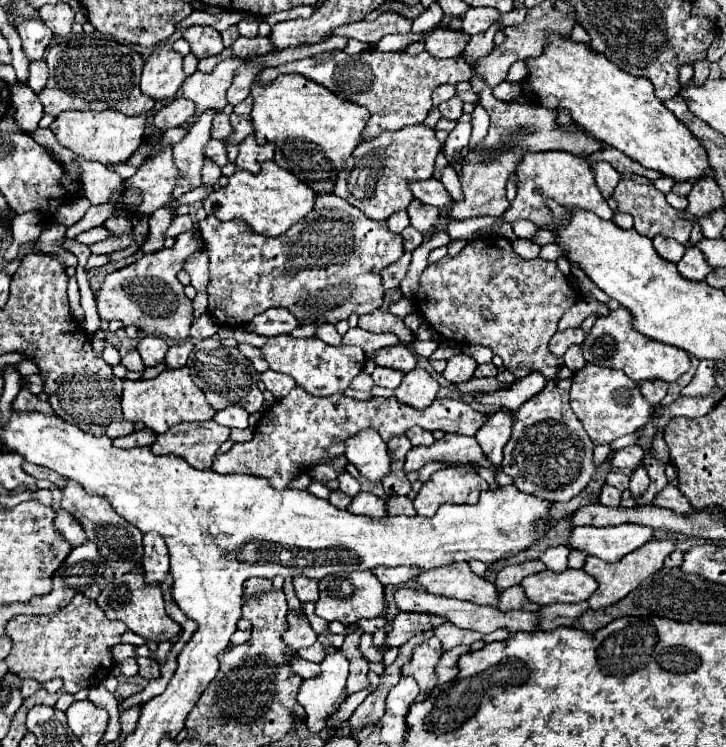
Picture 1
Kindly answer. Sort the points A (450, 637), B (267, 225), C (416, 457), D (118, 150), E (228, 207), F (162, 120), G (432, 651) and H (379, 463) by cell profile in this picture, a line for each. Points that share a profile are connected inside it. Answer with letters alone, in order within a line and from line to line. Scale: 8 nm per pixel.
A
B E
C
D
F
G
H

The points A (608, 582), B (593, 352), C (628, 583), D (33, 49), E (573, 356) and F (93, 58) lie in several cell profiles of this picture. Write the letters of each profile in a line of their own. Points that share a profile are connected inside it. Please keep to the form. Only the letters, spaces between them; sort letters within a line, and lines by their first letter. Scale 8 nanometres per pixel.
A C
B
D
E
F

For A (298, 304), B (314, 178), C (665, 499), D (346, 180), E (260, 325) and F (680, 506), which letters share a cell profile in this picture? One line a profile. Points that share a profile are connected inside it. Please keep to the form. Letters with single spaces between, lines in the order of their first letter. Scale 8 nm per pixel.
A
B
C F
D
E

